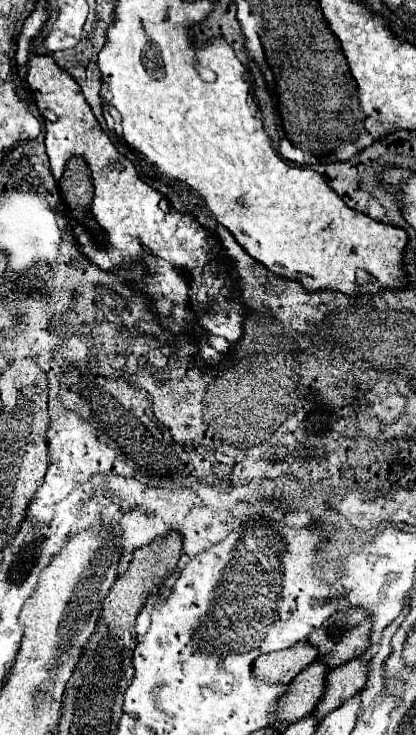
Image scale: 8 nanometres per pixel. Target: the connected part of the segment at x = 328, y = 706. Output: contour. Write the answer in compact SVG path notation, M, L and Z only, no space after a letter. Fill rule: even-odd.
M363 655L353 657L351 661L347 661L347 665L339 665L339 669L327 675L323 699L319 701L313 713L319 719L323 719L327 713L335 711L341 705L341 701L359 693L365 687L367 673L369 673L369 661Z

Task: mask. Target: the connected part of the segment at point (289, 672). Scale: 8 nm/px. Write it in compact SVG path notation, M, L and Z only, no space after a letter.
M305 641L295 643L285 651L267 653L255 659L255 675L267 683L289 683L297 673L301 673L309 663L317 659L317 649Z

